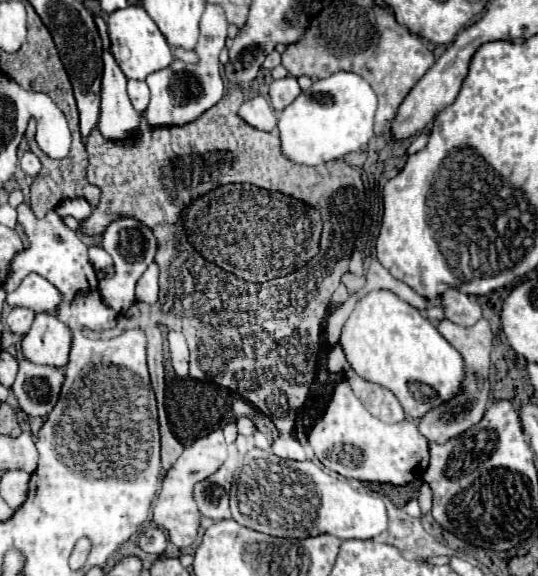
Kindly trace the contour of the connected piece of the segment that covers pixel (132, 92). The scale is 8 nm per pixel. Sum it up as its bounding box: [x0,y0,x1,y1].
[127,80,149,112]

